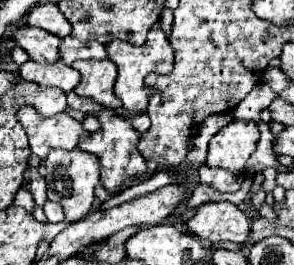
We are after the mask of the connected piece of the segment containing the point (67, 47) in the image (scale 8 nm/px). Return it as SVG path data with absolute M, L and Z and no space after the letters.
M65 36L65 38L61 38L61 44L59 44L59 58L65 64L71 64L75 60L91 60L91 58L105 60L107 52L105 52L103 44L99 44L95 40L79 42L73 36Z

